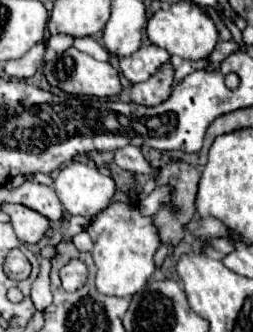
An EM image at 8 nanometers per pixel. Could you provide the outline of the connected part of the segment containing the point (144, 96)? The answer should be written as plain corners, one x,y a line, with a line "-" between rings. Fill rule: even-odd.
167,60
149,80
133,84
131,100
135,104
143,104
143,106
157,106
157,104
165,102
173,90
173,72
175,72
175,68
173,68
171,60

